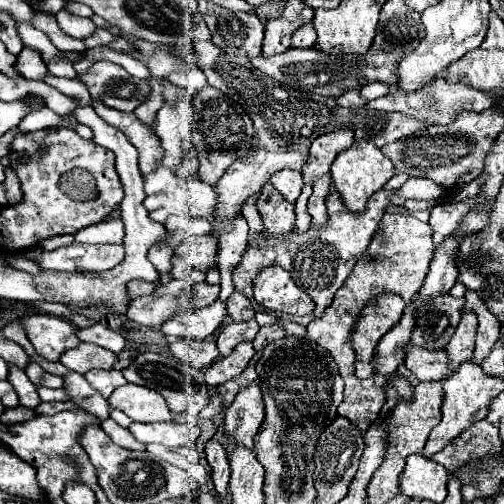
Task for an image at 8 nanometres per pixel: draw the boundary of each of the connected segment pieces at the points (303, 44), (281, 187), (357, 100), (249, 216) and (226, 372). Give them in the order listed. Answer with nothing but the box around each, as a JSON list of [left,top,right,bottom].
[[292,24,316,48],[270,170,302,202],[336,92,366,108],[242,198,264,240],[206,342,254,386]]

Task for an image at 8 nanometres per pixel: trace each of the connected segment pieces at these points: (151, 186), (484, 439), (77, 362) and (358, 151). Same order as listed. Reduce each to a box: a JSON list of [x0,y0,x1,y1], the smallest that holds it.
[[144,166,174,194],[431,420,502,472],[62,342,116,374],[330,140,394,212]]

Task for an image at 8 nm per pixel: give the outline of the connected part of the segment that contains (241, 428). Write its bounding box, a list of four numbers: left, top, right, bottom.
[224,384,264,450]

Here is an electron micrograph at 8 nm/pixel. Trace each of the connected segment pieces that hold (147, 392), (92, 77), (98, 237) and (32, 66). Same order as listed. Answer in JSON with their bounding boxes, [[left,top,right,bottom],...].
[[108,384,172,422],[76,60,150,112],[74,220,124,244],[16,46,48,80]]

